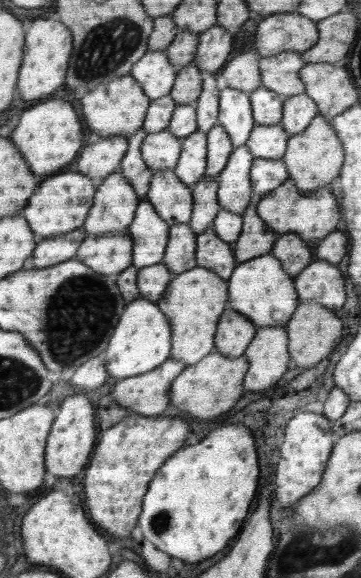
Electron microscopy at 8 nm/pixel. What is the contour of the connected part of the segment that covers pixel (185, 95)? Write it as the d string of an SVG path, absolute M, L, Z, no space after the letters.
M192 61L177 71L175 86L170 93L176 105L187 105L198 101L203 91L200 70Z

